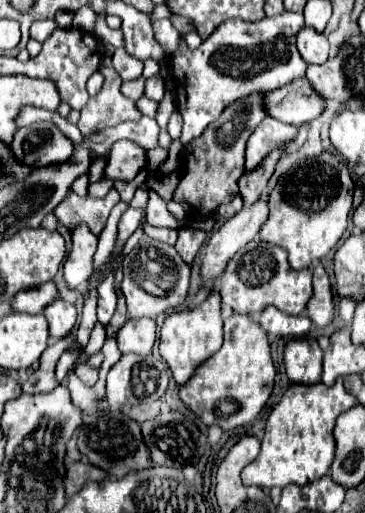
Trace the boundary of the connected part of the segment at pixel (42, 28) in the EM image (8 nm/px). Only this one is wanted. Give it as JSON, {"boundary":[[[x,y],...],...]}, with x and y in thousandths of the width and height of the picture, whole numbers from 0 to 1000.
{"boundary":[[[132,37],[132,41],[93,41],[88,53],[82,53],[82,76],[99,76],[99,80],[121,84],[121,80],[142,68],[142,60],[148,60],[153,53],[159,53],[159,49],[153,49],[153,41],[142,41],[142,37]]]}

